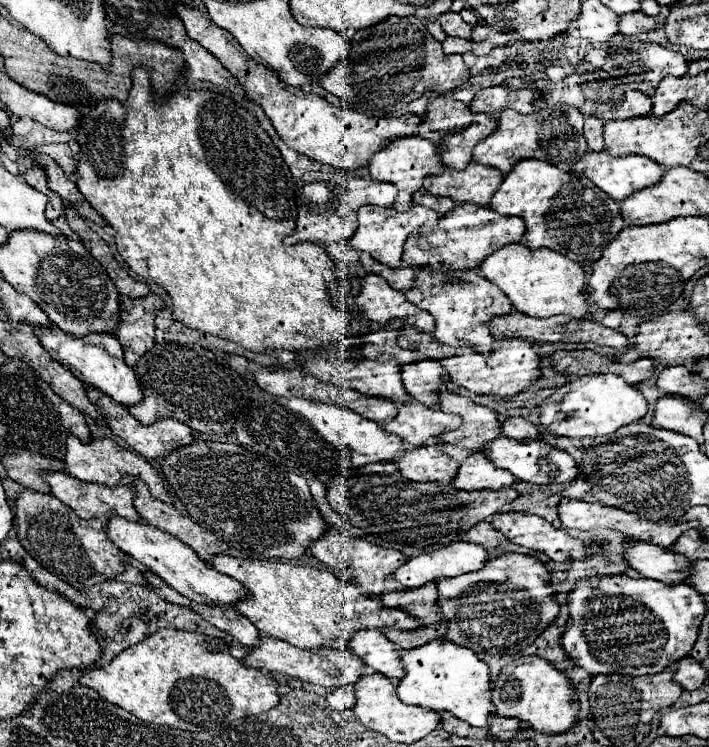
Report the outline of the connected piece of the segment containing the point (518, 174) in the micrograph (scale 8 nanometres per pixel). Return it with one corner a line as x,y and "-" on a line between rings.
519,160
515,168
505,174
503,184
491,198
491,208
503,216
519,216
523,220
531,220
531,216
547,216
551,212
551,200
559,196
559,188
571,180
569,172
559,170
557,166
541,160

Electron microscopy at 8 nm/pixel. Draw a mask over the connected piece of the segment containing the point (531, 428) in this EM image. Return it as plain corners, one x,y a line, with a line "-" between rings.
505,418
501,420
501,434
505,434
507,438
515,438
515,440
533,440
539,436
539,428
523,418

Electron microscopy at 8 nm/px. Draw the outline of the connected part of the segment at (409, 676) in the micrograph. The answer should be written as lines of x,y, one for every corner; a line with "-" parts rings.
431,640
419,648
399,650
405,676
397,684
397,696
405,704
419,704
431,710
445,710
471,726
487,726
491,714
489,666
469,648
449,640

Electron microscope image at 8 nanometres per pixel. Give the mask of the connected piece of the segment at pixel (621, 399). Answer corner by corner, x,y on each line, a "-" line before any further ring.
591,374
575,378
543,400
539,406
539,422
545,434
571,438
597,438
613,434
617,428
637,422
647,412
647,402
635,386
629,386
617,374

